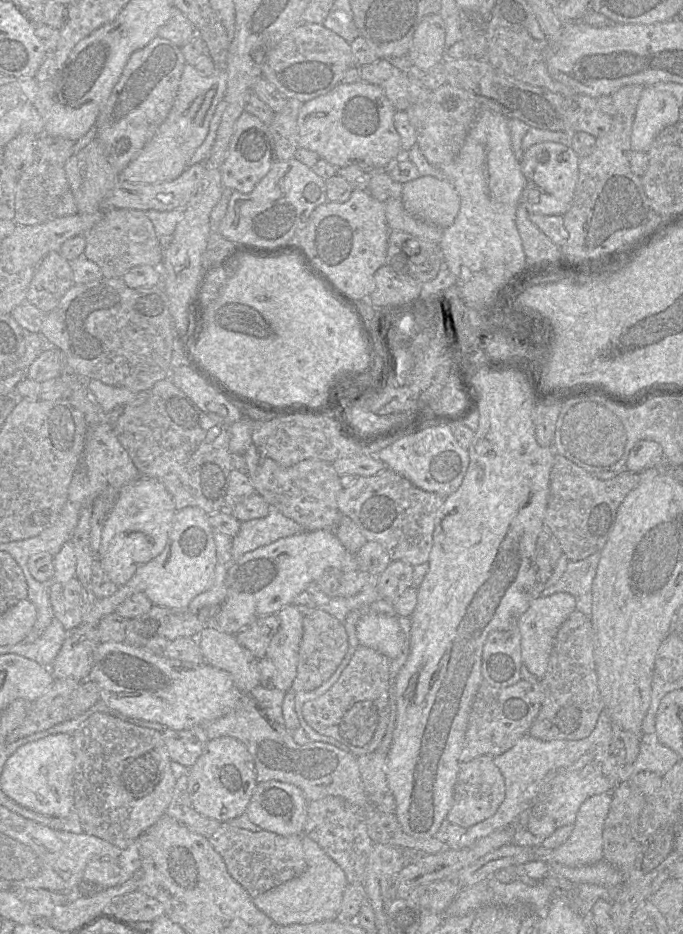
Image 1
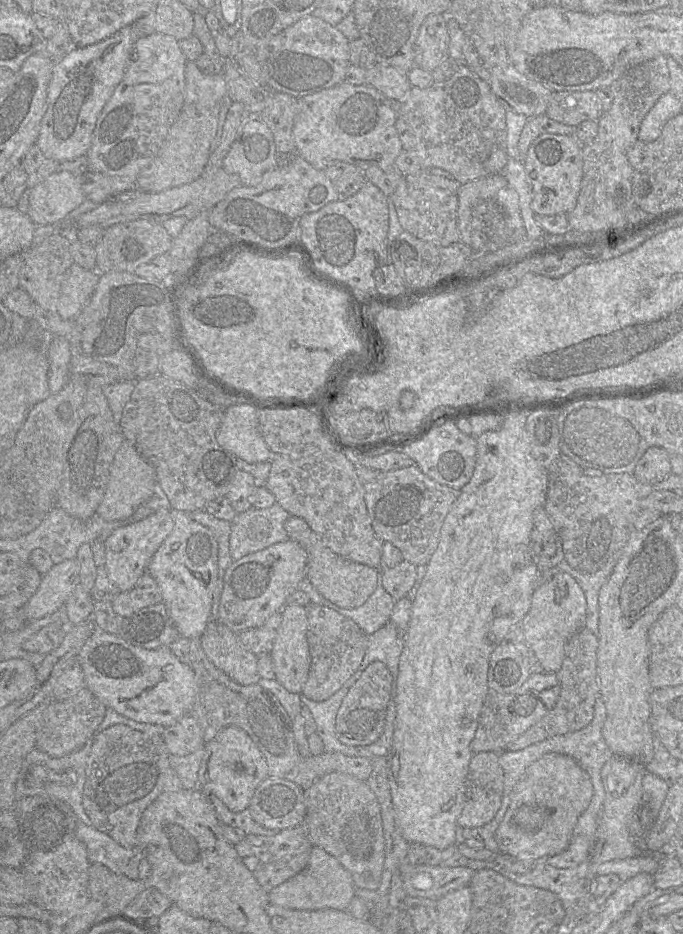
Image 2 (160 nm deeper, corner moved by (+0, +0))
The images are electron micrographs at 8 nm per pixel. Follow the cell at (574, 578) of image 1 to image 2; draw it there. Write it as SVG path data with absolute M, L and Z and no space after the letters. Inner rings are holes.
M619 552L610 557L607 562L593 573L583 572L572 568L566 561L559 563L557 566L540 571L537 578L537 586L542 585L560 572L570 574L583 591L586 601L586 623L585 628L597 636L599 608L598 595L601 587L610 576L613 567L619 558Z

